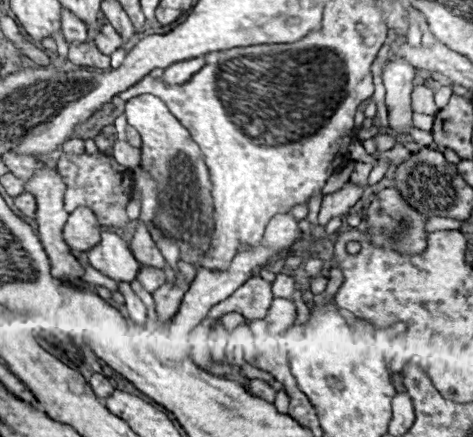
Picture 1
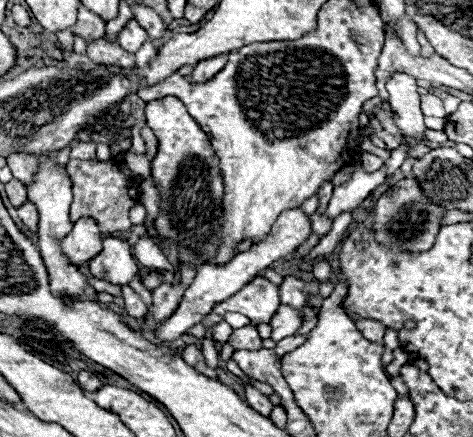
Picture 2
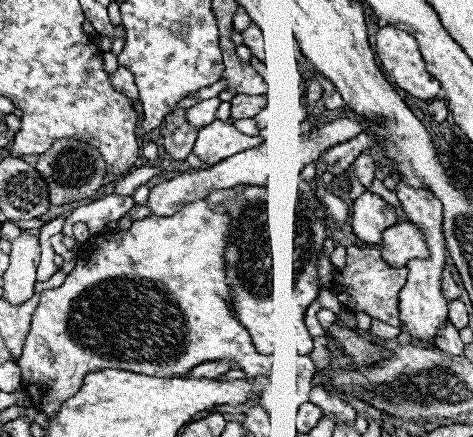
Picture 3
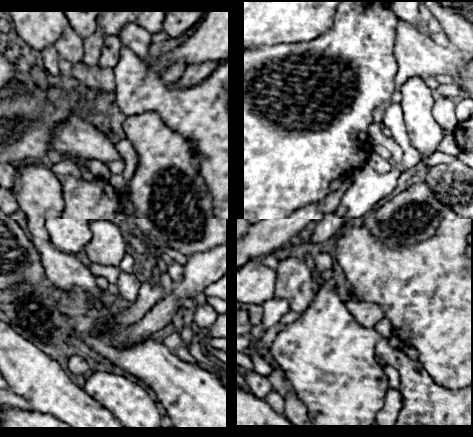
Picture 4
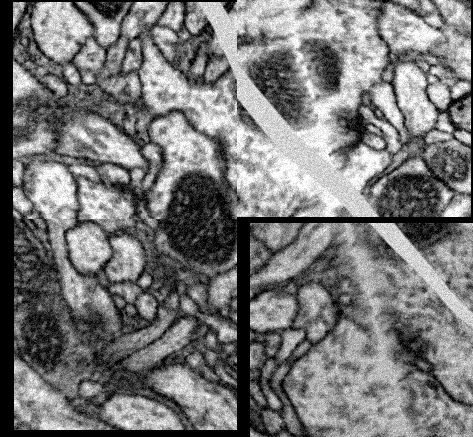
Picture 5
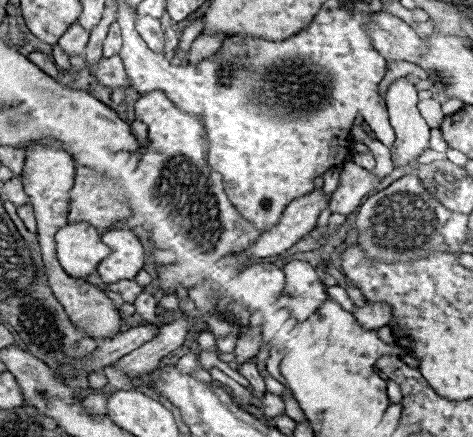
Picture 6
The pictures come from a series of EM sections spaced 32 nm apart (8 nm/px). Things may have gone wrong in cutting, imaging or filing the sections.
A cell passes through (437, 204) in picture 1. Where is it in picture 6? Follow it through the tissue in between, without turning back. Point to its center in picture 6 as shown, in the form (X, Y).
(449, 182)

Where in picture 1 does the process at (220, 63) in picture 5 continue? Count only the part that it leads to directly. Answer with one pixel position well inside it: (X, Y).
(176, 74)

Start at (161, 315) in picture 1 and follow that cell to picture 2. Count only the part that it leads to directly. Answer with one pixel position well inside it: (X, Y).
(167, 299)

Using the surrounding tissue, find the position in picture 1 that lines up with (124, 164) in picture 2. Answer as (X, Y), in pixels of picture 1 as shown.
(113, 158)

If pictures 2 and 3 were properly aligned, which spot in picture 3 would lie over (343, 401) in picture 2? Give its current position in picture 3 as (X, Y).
(173, 20)

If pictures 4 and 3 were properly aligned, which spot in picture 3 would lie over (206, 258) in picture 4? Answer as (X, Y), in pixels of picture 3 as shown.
(246, 177)

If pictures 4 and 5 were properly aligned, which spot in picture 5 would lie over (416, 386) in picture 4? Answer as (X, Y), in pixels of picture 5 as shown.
(431, 401)

